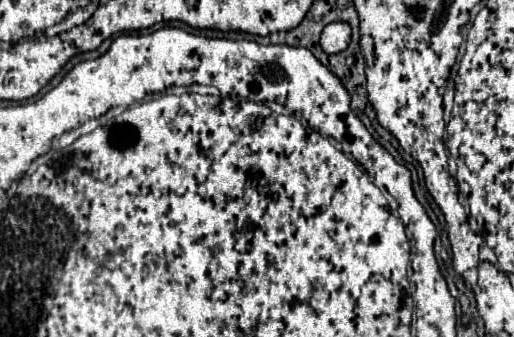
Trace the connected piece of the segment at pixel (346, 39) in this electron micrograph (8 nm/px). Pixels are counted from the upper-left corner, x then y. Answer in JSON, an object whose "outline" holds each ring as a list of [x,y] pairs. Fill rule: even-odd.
{"outline":[[[332,22],[322,30],[320,44],[326,54],[338,54],[350,44],[350,24]]]}

